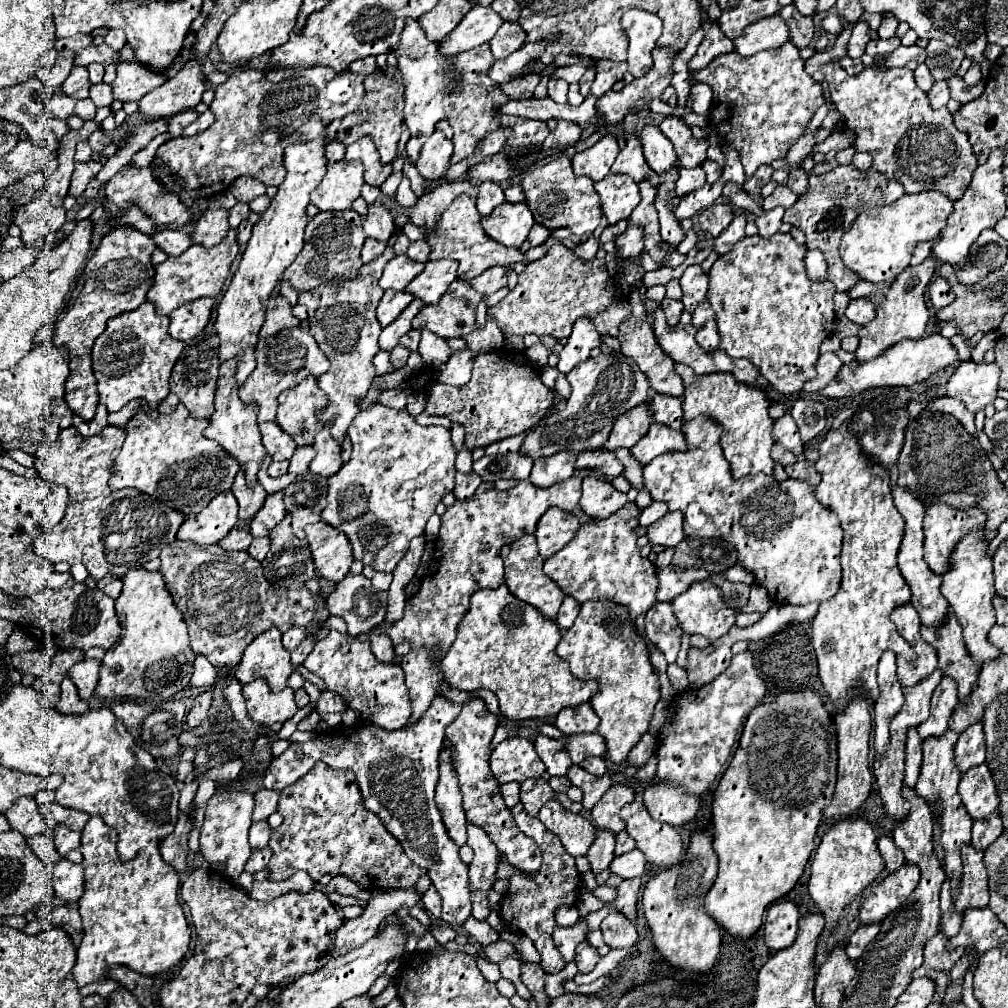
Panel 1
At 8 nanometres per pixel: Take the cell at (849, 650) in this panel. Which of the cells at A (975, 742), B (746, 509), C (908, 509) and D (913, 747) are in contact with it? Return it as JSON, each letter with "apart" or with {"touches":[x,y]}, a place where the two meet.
{"A":"apart","B":{"touches":[837,522]},"C":{"touches":[900,545]},"D":"apart"}

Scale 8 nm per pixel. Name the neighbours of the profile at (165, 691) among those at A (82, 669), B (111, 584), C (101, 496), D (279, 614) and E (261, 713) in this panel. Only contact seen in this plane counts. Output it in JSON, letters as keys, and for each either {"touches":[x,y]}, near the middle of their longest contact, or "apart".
{"A":{"touches":[98,678]},"B":{"touches":[121,589]},"C":{"touches":[131,569]},"D":{"touches":[178,611]},"E":"apart"}

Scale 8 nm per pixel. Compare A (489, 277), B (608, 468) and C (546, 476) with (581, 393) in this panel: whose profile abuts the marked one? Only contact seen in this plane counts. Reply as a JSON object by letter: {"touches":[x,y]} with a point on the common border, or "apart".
{"A":"apart","B":{"touches":[589,449]},"C":{"touches":[556,453]}}

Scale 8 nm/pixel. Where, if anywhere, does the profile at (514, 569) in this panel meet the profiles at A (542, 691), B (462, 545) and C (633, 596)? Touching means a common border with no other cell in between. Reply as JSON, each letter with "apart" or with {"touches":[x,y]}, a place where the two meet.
{"A":{"touches":[527,603]},"B":{"touches":[505,545]},"C":{"touches":[552,579]}}

